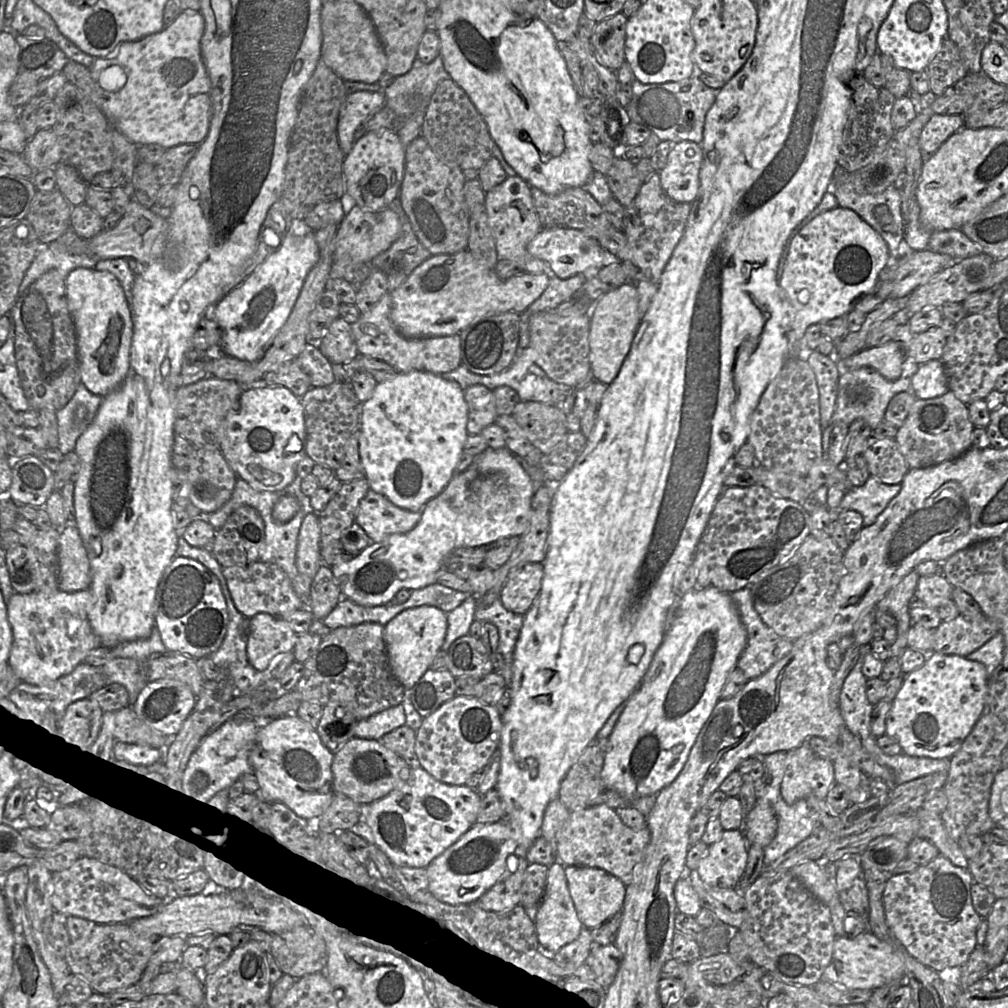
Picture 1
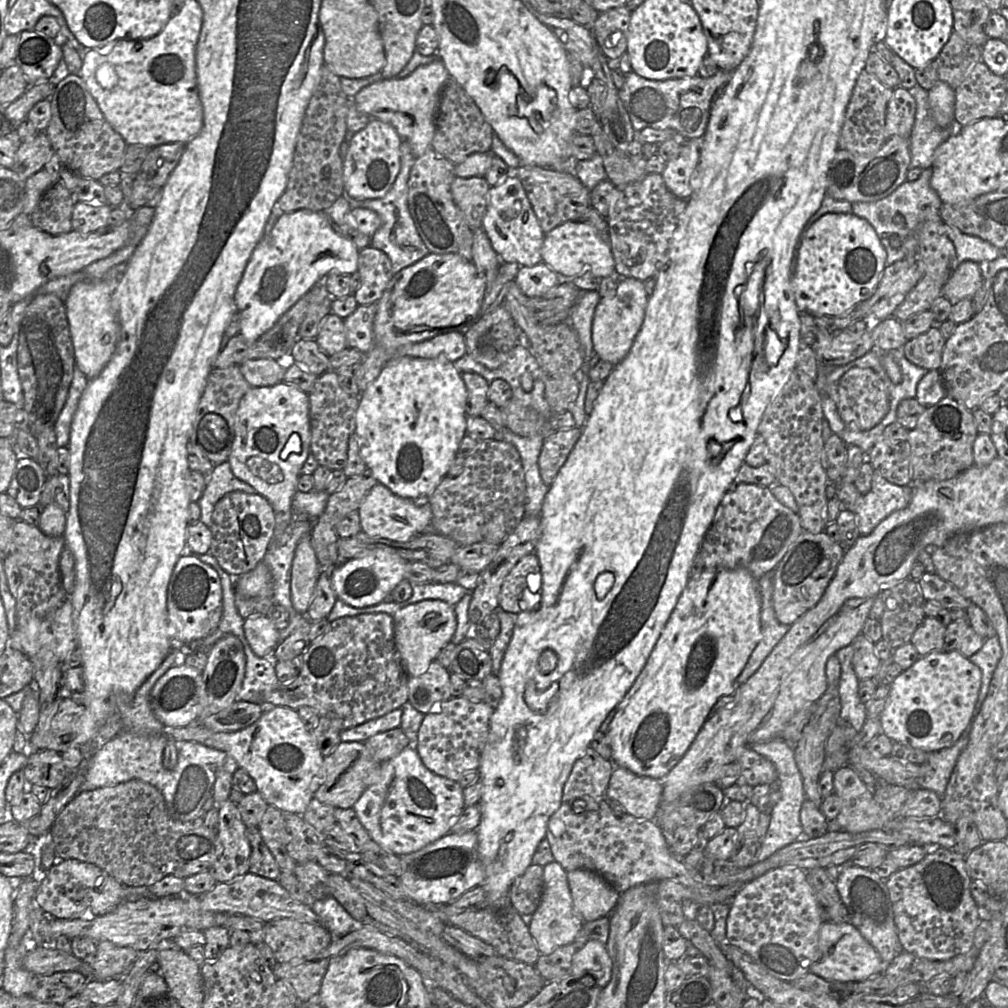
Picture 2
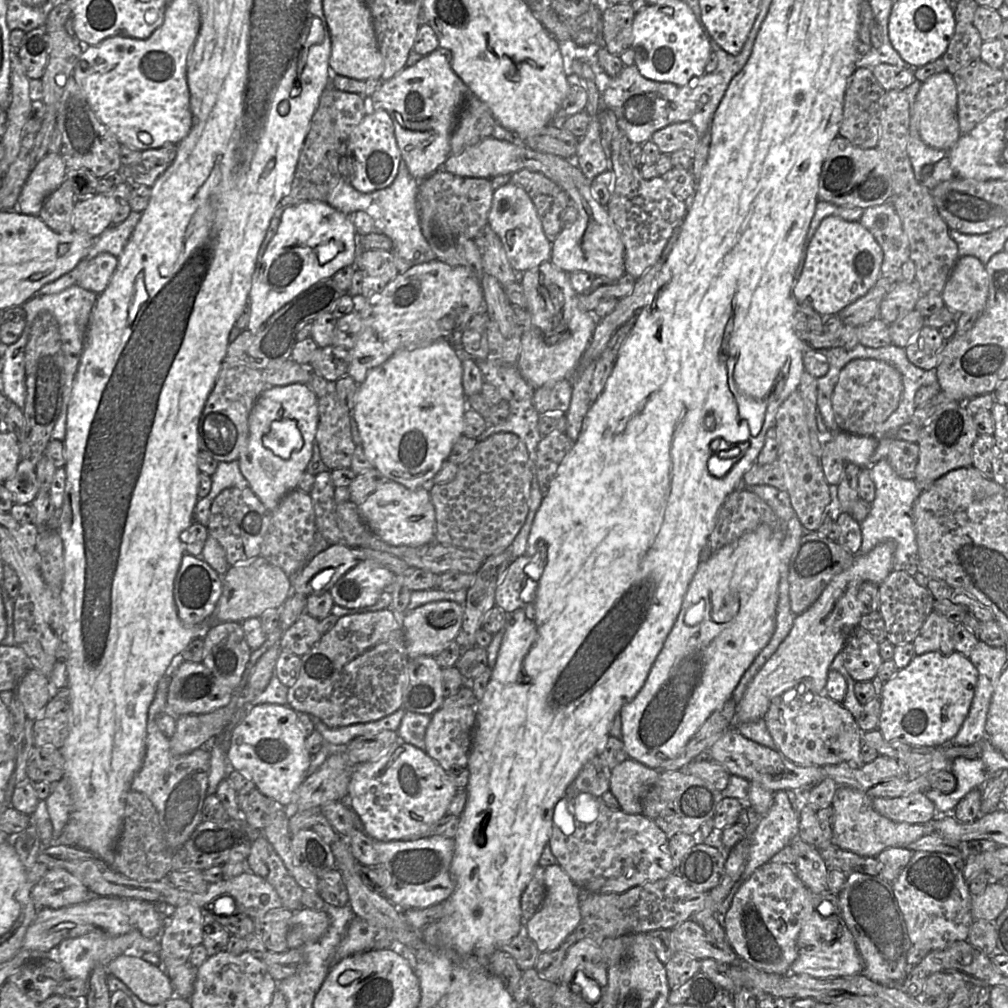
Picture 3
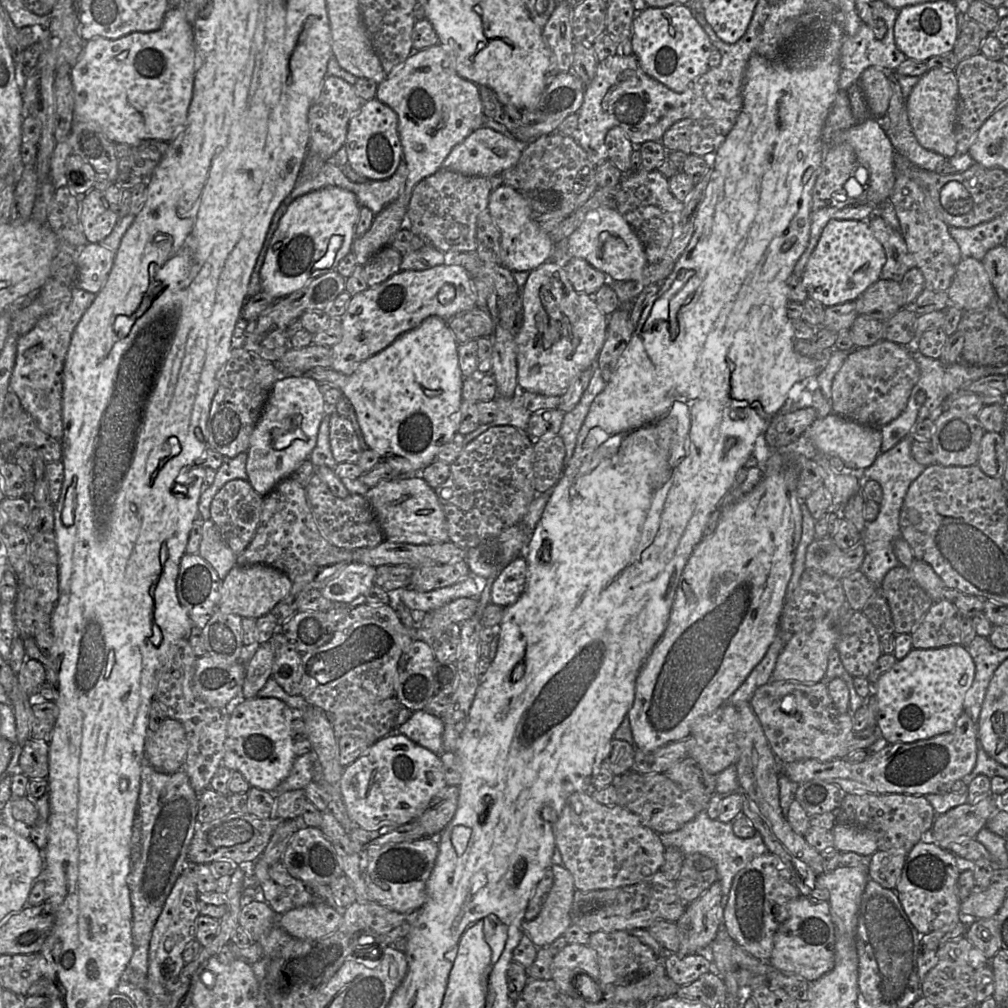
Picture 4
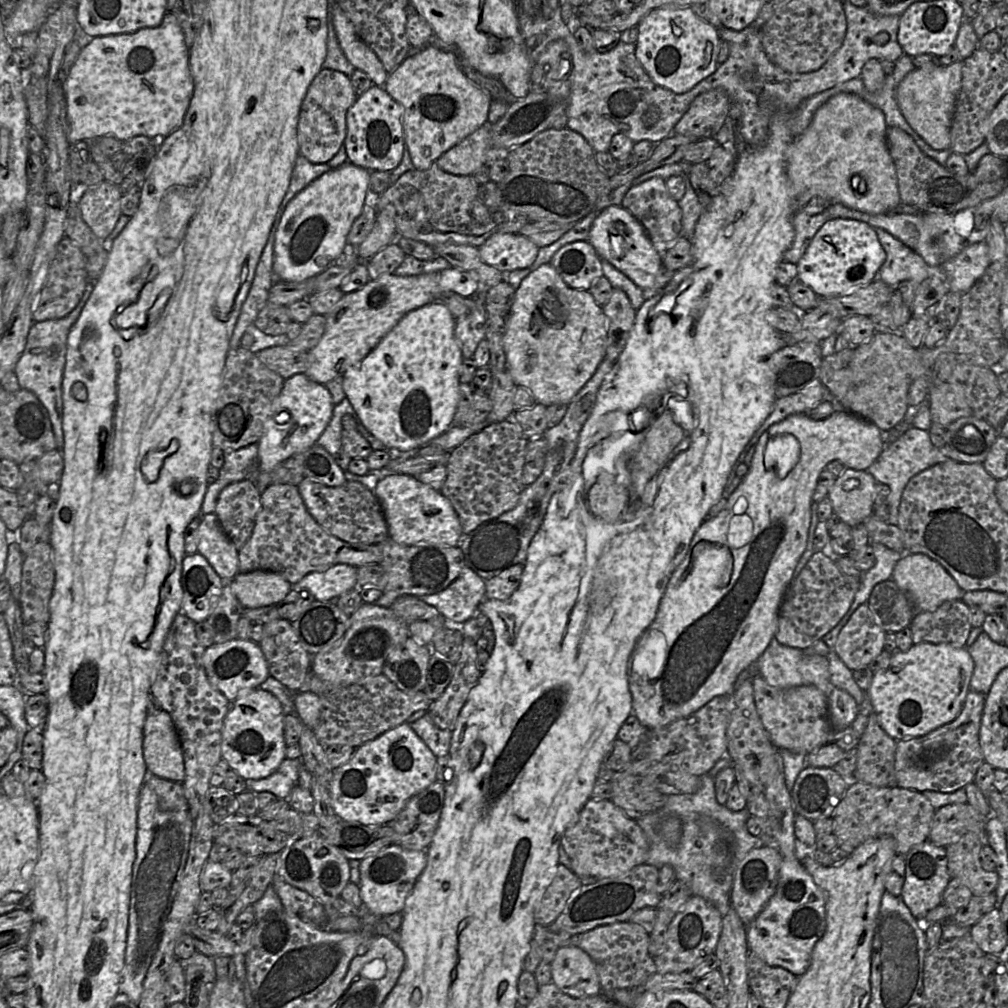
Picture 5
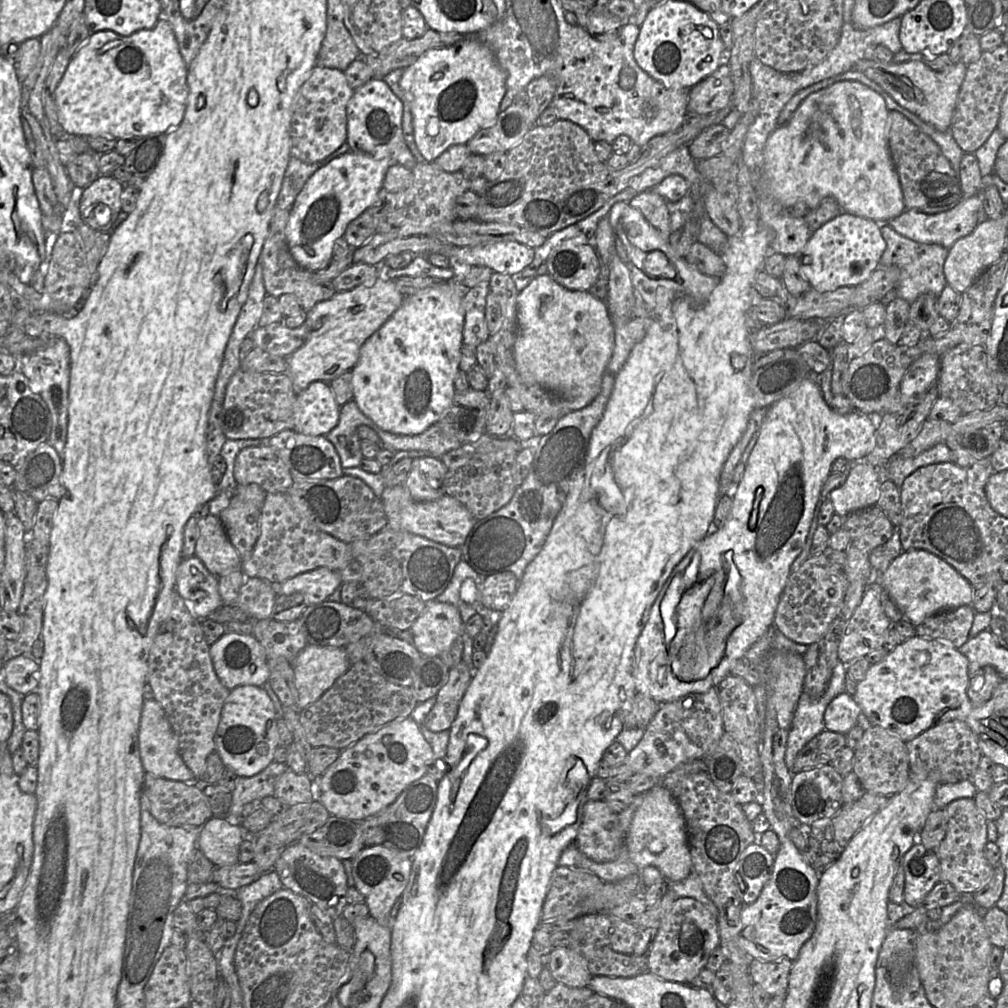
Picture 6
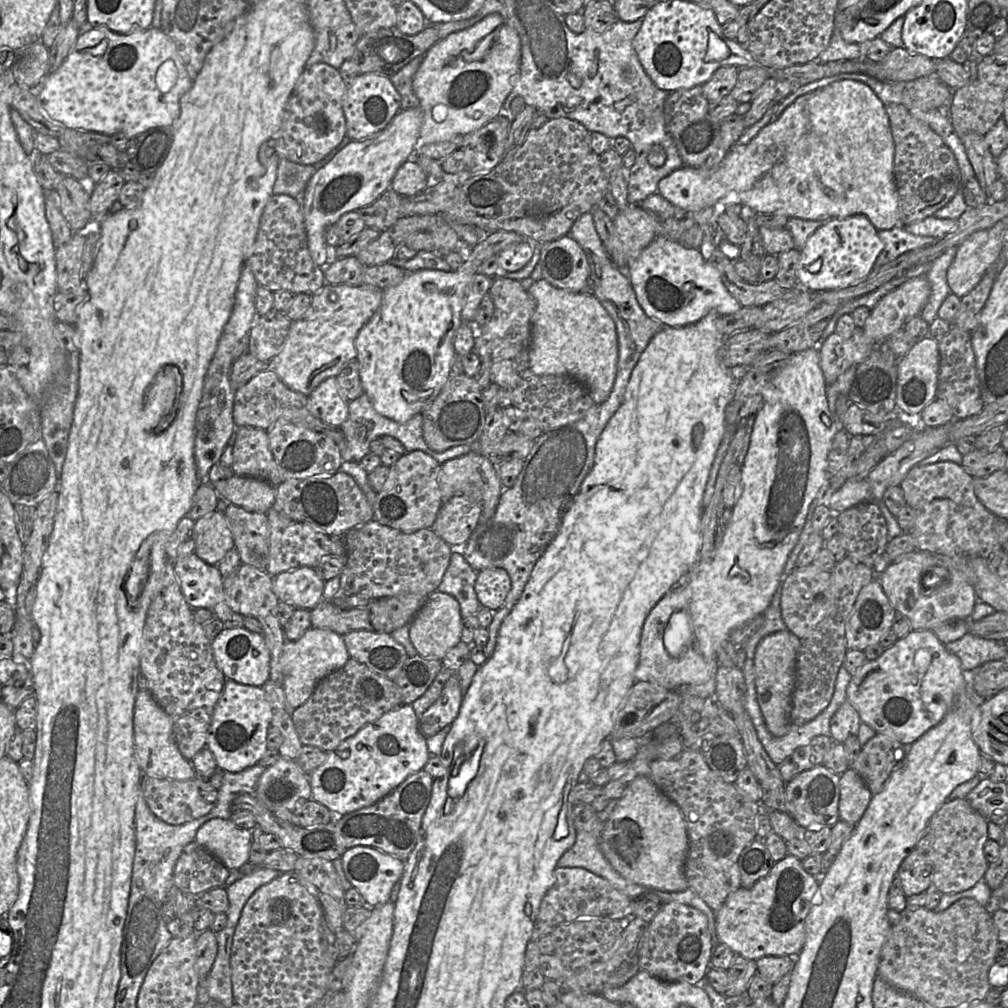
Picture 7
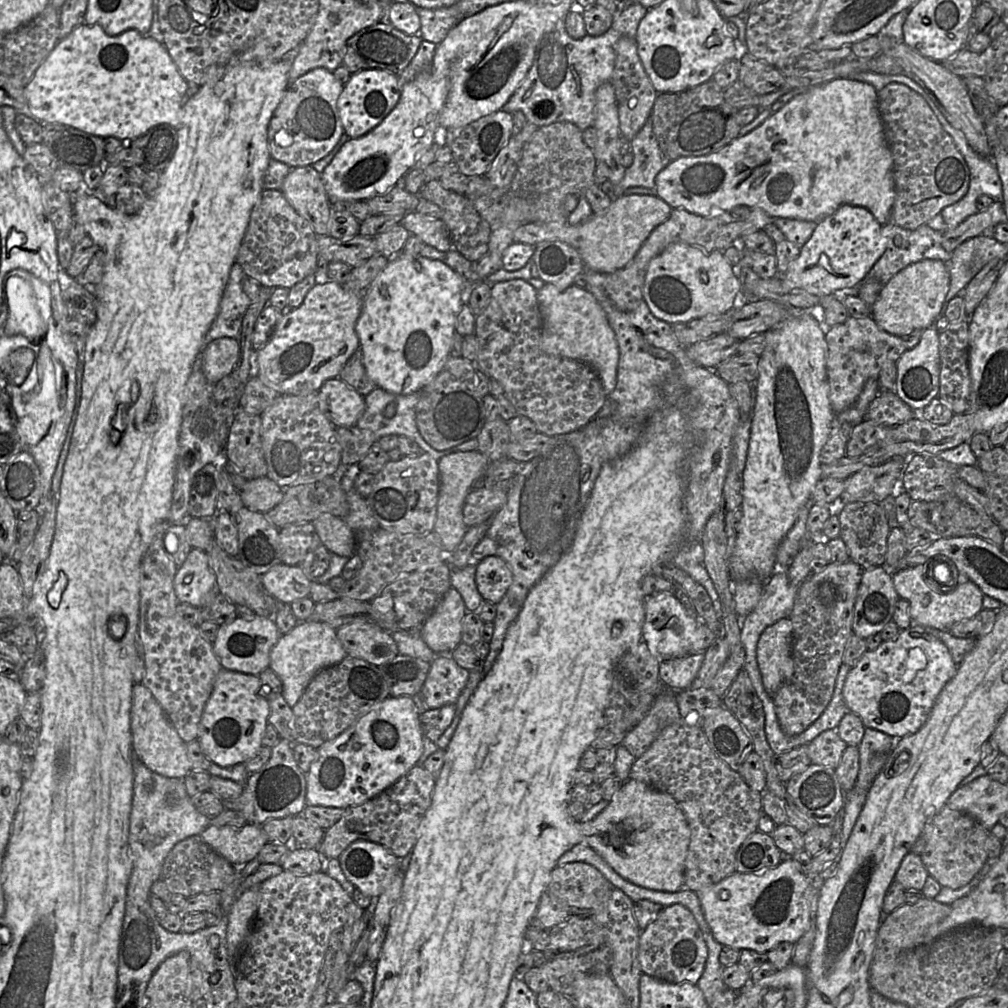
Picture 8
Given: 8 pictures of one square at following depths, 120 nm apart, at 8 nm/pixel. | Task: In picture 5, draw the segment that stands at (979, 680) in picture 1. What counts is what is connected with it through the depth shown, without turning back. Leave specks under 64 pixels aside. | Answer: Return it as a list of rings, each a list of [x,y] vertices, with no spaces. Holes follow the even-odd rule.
[[[922,642],[913,644],[905,652],[894,652],[887,668],[873,672],[870,686],[864,692],[871,700],[881,728],[896,741],[909,740],[926,735],[959,715],[970,690],[973,671],[974,661],[965,647]]]

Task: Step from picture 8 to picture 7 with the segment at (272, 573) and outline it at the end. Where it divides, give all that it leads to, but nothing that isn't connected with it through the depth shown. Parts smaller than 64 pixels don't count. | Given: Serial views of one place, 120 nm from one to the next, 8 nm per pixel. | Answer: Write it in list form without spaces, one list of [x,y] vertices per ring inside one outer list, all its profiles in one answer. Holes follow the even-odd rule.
[[[312,567],[288,570],[272,577],[273,591],[280,601],[311,610],[324,601],[325,582]]]

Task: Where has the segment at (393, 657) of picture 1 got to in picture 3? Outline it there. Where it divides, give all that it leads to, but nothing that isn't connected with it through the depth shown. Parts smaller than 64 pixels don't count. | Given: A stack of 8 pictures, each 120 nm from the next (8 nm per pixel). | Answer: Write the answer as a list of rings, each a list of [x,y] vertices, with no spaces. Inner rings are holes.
[[[449,600],[433,601],[421,605],[401,617],[406,651],[410,659],[433,656],[441,652],[458,636],[464,618],[464,606]]]

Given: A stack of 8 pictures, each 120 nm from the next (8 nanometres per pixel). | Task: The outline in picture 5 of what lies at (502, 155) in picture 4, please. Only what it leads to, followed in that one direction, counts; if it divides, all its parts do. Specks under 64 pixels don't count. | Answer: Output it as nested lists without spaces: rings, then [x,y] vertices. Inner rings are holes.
[[[490,123],[469,134],[443,153],[436,164],[453,175],[473,175],[486,163],[486,152],[491,148]]]

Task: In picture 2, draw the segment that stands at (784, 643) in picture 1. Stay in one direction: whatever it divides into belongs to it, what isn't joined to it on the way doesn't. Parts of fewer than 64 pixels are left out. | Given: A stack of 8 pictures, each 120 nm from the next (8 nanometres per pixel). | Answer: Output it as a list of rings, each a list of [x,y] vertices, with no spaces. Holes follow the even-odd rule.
[[[768,573],[758,579],[758,589],[761,597],[761,639],[736,679],[739,685],[745,683],[758,670],[765,658],[790,628],[789,625],[780,623],[775,615],[772,601],[772,573]]]

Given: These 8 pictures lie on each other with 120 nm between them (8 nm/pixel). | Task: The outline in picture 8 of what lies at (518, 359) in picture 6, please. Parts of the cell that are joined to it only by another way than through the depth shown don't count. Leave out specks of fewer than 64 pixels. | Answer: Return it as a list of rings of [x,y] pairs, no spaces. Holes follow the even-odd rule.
[[[545,283],[537,291],[542,318],[541,348],[548,355],[577,360],[589,365],[598,375],[604,393],[609,397],[617,384],[619,348],[607,315],[596,298],[586,289],[572,285],[560,290]]]

